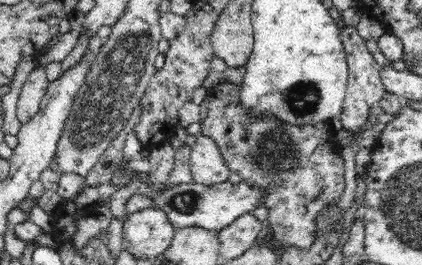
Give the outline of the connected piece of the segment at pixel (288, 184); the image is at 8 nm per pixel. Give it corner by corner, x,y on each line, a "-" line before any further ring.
229,82
214,87
208,98
199,104
200,132
215,140
230,170
238,172
250,185
266,187
268,196
264,198
264,205
269,208
268,222
271,223
275,238
283,242
285,247
294,245
310,248
315,239
315,216
328,203
338,203
344,190
344,159
334,152
336,148
339,150
339,145
334,141
332,132
327,130
326,123
292,126
273,118
255,120
240,104
239,88
240,85

